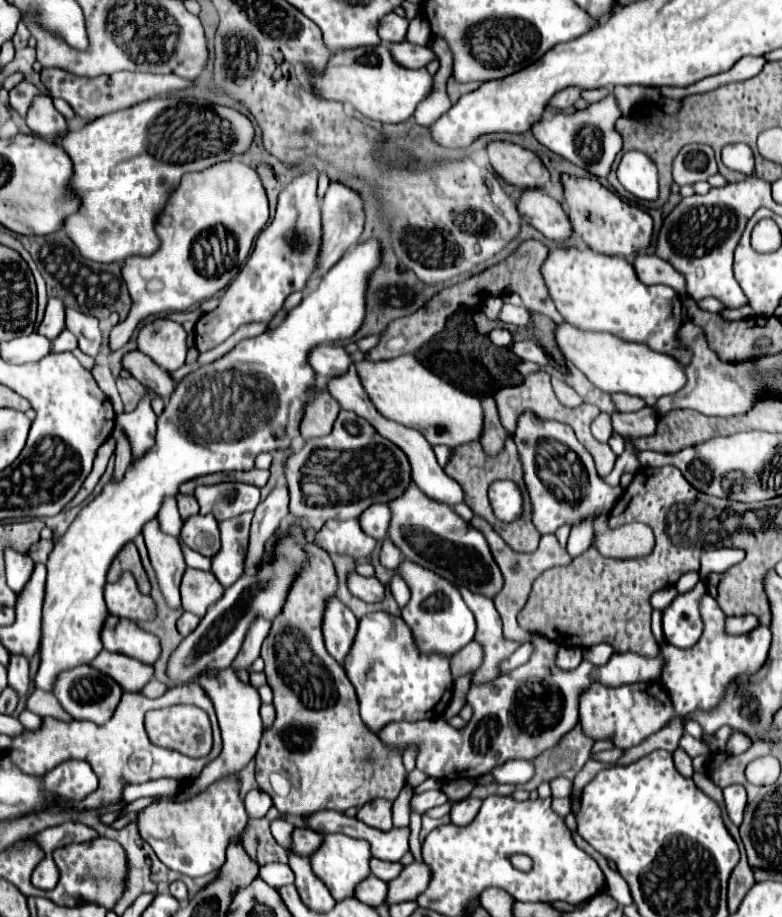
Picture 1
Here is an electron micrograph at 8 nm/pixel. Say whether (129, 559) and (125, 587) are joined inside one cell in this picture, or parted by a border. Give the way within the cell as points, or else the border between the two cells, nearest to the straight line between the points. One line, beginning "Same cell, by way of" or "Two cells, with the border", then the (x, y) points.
Two cells, with the border (107, 583), (116, 583), (125, 573), (130, 573), (134, 577), (134, 580), (136, 581), (136, 586), (138, 587), (138, 590), (141, 592)

